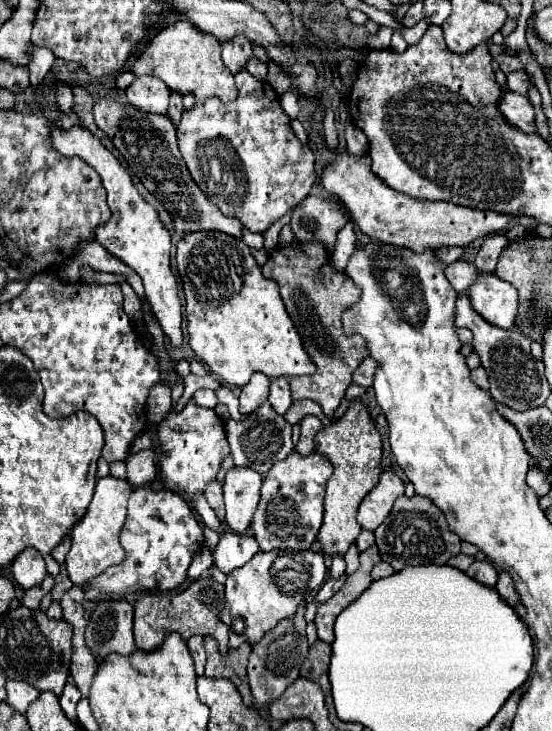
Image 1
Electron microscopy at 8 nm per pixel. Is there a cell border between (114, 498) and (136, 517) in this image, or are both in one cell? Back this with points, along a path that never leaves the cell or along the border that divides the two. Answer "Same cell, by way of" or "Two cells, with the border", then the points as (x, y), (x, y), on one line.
Two cells, with the border (113, 567), (122, 562), (125, 557), (125, 549), (120, 543), (120, 535), (125, 525), (128, 501), (133, 488)

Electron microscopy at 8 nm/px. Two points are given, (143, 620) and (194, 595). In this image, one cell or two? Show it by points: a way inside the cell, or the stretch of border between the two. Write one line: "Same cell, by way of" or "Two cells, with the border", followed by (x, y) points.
Same cell, by way of (153, 614), (171, 610), (178, 604)

